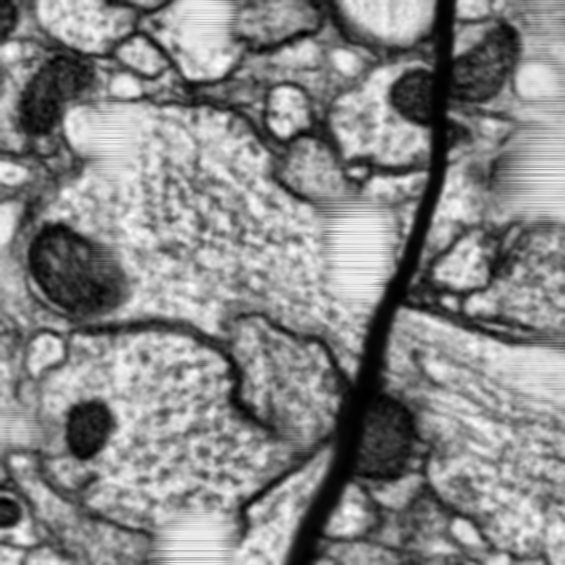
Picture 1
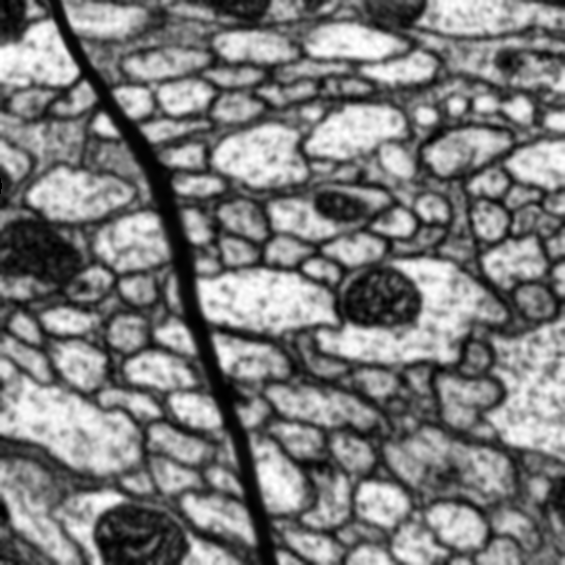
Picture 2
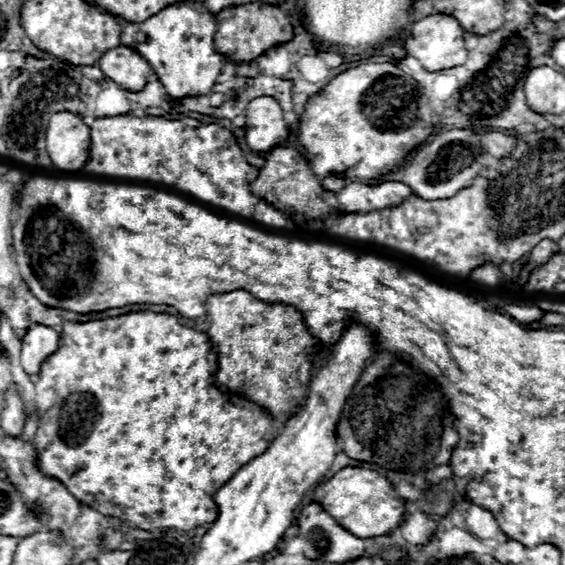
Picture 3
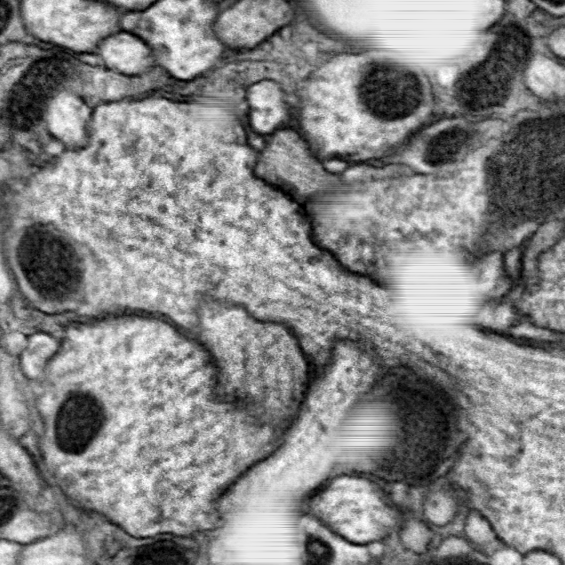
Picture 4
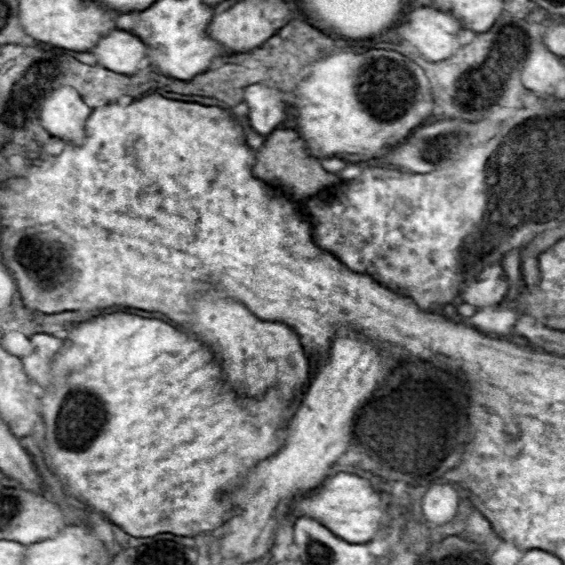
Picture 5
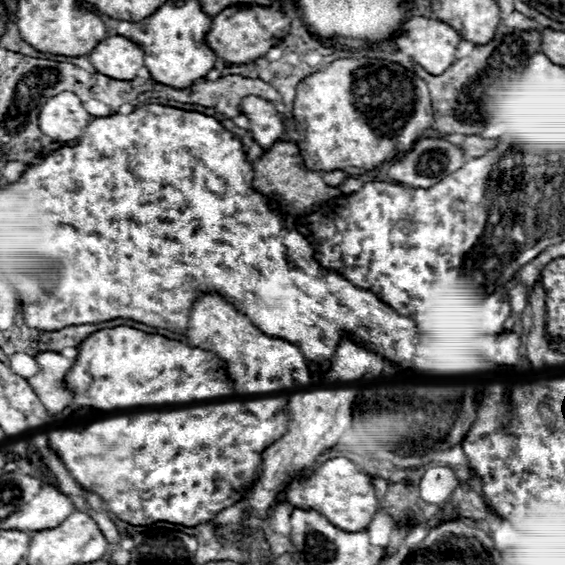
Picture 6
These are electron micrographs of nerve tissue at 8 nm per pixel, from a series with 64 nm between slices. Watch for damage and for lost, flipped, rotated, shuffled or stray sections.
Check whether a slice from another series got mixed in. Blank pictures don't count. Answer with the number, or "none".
2

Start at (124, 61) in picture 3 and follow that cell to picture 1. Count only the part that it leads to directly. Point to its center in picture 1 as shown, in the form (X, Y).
(138, 52)

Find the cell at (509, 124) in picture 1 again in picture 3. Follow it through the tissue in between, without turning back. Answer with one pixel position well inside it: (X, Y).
(501, 146)

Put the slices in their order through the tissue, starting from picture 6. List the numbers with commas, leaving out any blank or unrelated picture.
6, 5, 4, 3, 1

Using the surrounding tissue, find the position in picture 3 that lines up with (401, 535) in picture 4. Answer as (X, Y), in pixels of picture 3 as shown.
(403, 527)

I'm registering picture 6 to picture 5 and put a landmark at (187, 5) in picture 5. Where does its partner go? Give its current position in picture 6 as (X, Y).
(188, 12)

